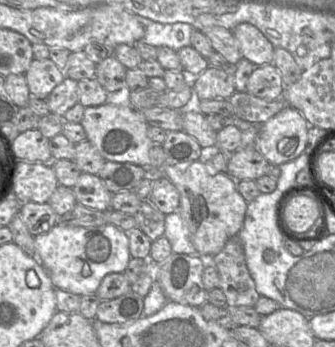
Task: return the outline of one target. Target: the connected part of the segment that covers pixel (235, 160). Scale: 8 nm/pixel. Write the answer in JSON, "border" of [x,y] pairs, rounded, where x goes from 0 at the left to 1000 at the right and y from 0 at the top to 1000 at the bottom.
{"border":[[[764,427],[710,429],[684,447],[675,499],[704,522],[767,519],[797,501],[800,476]]]}

